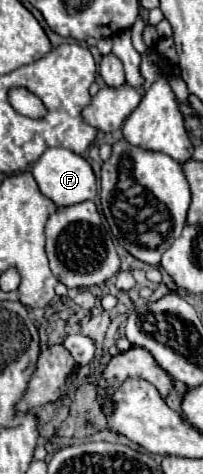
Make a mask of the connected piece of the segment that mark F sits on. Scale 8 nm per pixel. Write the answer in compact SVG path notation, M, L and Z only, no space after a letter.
M46 149L44 155L34 163L32 175L34 175L40 191L50 201L54 201L58 207L70 207L70 205L94 199L98 193L96 177L92 173L90 163L84 157L80 157L68 149Z

